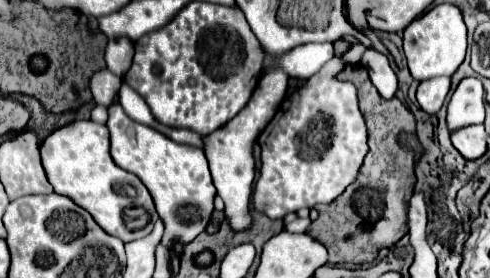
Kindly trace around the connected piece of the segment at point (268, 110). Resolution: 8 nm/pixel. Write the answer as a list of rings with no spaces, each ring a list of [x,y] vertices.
[[[267,71],[257,89],[251,97],[251,103],[233,119],[233,123],[227,123],[223,131],[215,131],[215,135],[207,135],[207,161],[211,167],[213,183],[217,187],[217,195],[225,203],[225,215],[233,231],[245,231],[251,227],[251,191],[253,191],[253,179],[255,179],[255,167],[253,167],[253,143],[263,131],[263,127],[273,119],[277,107],[283,101],[283,95],[287,91],[289,77],[281,71]]]

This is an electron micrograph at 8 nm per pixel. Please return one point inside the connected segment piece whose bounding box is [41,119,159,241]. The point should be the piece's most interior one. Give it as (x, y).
(76, 158)

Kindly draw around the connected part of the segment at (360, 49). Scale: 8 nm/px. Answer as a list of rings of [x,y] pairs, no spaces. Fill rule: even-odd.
[[[355,41],[355,43],[349,47],[349,51],[343,53],[343,61],[345,61],[345,63],[359,63],[365,51],[367,51],[367,47],[365,47],[361,41]]]

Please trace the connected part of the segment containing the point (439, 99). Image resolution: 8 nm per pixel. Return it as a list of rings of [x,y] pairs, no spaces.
[[[433,77],[419,83],[417,101],[425,113],[435,113],[441,109],[451,87],[451,77]]]

